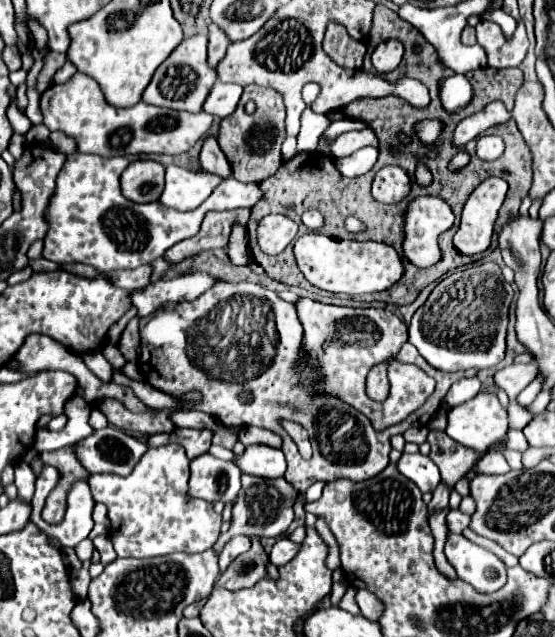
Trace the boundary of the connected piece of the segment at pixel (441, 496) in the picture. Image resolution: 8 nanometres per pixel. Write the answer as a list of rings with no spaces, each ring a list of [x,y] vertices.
[[[439,484],[439,486],[435,488],[433,498],[431,498],[431,502],[427,504],[427,516],[433,516],[435,512],[441,512],[441,510],[445,510],[445,508],[449,506],[449,490],[451,490],[451,488],[447,488],[447,486],[443,486],[443,484]]]

